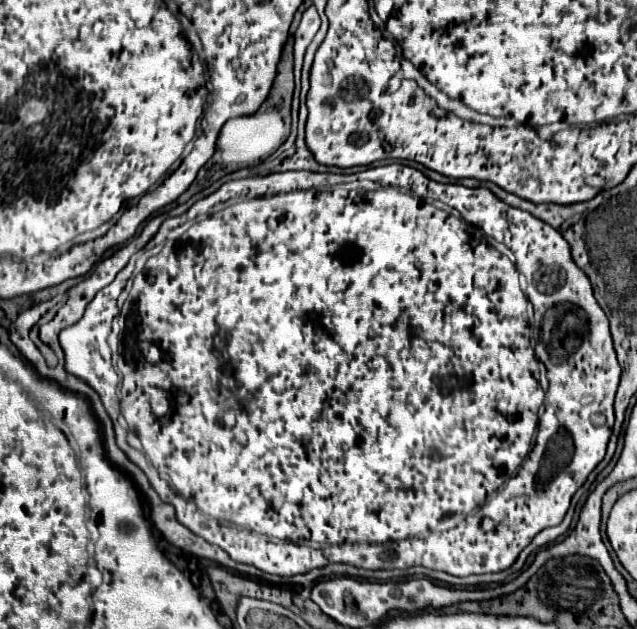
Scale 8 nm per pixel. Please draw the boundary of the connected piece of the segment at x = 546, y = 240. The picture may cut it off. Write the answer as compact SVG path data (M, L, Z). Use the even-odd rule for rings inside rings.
M385 165L385 167L377 167L377 169L366 169L366 170L364 170L364 171L361 171L361 172L359 172L359 173L355 173L355 174L350 174L350 175L346 175L346 174L335 174L335 173L311 173L311 171L287 171L287 173L271 173L271 175L263 175L263 177L247 177L247 179L239 179L239 181L229 181L229 183L225 183L225 185L223 185L223 187L221 187L221 189L219 189L219 191L215 191L215 193L213 193L213 195L209 195L209 197L205 197L205 199L201 199L201 201L197 201L197 203L195 203L195 205L193 205L193 207L191 207L191 209L189 209L189 211L187 211L187 213L185 213L185 215L180 215L180 216L176 216L176 217L170 217L170 218L167 218L167 219L166 219L166 220L165 220L165 221L164 221L164 222L163 222L163 223L162 223L162 224L161 224L161 226L160 226L160 228L159 228L159 230L158 230L158 231L157 231L157 233L156 233L156 234L155 234L155 236L154 236L154 237L153 237L153 238L152 238L152 239L151 239L151 240L150 240L150 241L149 241L149 242L148 242L148 243L147 243L147 245L146 245L146 246L145 246L145 247L144 247L144 248L142 248L142 249L141 249L141 250L140 250L140 251L138 251L138 252L137 252L137 253L135 253L135 254L134 254L134 255L133 255L133 256L132 256L132 257L131 257L131 258L134 258L134 259L131 259L131 261L129 261L129 263L127 263L127 265L125 265L125 267L123 267L123 269L121 269L121 271L119 271L119 273L117 273L117 277L115 277L115 281L113 281L113 283L109 283L109 285L107 285L107 287L103 287L103 289L101 289L101 291L99 291L99 293L97 293L97 295L95 295L95 299L93 299L93 301L91 301L91 303L89 303L89 305L87 305L87 309L85 309L85 315L83 315L83 317L81 317L81 319L79 319L79 321L77 321L77 323L75 323L75 325L71 325L71 327L67 327L67 329L63 329L63 331L61 331L61 335L59 335L59 343L61 343L61 347L63 347L63 351L65 351L65 371L67 371L67 373L71 373L71 375L75 375L75 377L79 377L79 379L83 379L83 381L87 381L87 383L89 383L89 385L91 385L91 387L93 387L93 389L95 389L95 391L97 391L97 393L99 393L99 397L101 397L101 401L103 401L103 405L104 405L104 407L105 407L105 409L107 409L107 413L108 413L108 415L109 415L109 417L110 417L110 418L111 418L111 420L112 420L112 422L113 422L113 425L114 425L114 431L115 431L115 435L116 435L116 443L117 443L117 445L118 445L118 447L119 447L119 448L120 448L120 449L121 449L121 450L123 450L123 452L124 452L124 453L125 453L125 454L126 454L126 455L127 455L127 456L128 456L128 455L129 455L129 456L130 456L130 455L133 455L133 450L134 450L134 449L133 449L133 448L131 448L131 447L130 447L130 446L129 446L129 445L128 445L128 444L127 444L127 443L126 443L126 442L125 442L125 439L126 439L126 435L127 435L127 431L126 431L126 430L125 430L125 429L123 429L123 427L121 427L121 426L120 426L120 425L119 425L119 423L118 423L118 420L117 420L117 419L118 419L118 416L119 416L119 415L123 415L123 417L125 417L125 419L127 419L127 424L128 424L128 426L129 426L129 429L131 429L131 431L133 431L133 433L135 433L135 435L137 435L137 437L139 437L139 441L141 441L141 445L143 445L143 451L145 451L145 455L147 455L147 457L149 457L149 461L151 461L151 463L153 463L153 467L155 467L155 469L157 469L157 471L155 471L155 472L152 472L152 474L150 474L150 476L148 476L148 477L147 477L147 478L148 478L148 480L149 480L149 482L150 482L150 484L151 484L151 486L152 486L152 487L153 487L153 489L155 489L155 491L157 491L157 493L159 493L159 497L160 497L160 498L161 498L161 499L163 499L163 501L165 501L165 503L171 503L171 505L173 505L173 507L175 507L175 511L177 511L177 521L179 521L179 523L183 523L183 525L185 525L185 527L189 527L189 529L191 529L191 531L193 531L193 533L195 533L195 535L201 535L201 537L207 537L207 541L209 541L209 543L213 543L213 545L219 545L219 547L221 547L221 549L223 549L223 551L227 551L227 553L229 553L229 557L231 557L231 559L235 559L235 561L239 561L239 563L247 563L247 565L255 565L255 567L257 567L257 569L261 569L261 571L267 571L267 573L275 573L275 575L285 575L285 577L287 577L287 575L297 575L297 573L307 573L307 571L309 571L309 569L315 569L315 567L321 567L321 565L327 565L327 563L349 563L349 565L357 565L357 567L363 567L363 569L407 569L407 567L413 567L413 565L423 565L423 567L429 567L429 569L439 569L439 571L447 571L447 573L451 573L451 575L459 575L459 577L465 577L465 575L473 575L473 573L497 573L497 571L503 571L503 569L507 569L507 567L511 567L511 565L513 565L513 561L515 561L515 559L517 559L517 555L519 555L519 553L521 553L521 551L523 551L523 549L525 549L525 547L527 547L527 545L529 545L529 543L531 543L531 539L533 539L533 537L535 537L535 535L537 535L537 533L539 533L539 531L543 531L543 529L545 529L545 527L551 527L551 525L559 525L559 523L561 523L561 521L563 521L563 517L565 517L565 513L567 513L567 509L569 509L569 503L571 503L571 497L573 497L573 495L575 495L575 491L577 491L577 489L579 489L579 487L581 487L581 485L583 485L583 483L585 483L585 479L587 479L587 477L589 477L589 473L591 473L591 471L593 471L593 469L595 469L595 467L597 467L597 465L599 465L599 461L601 461L601 459L603 459L603 457L605 457L605 449L607 449L607 445L608 445L608 442L609 442L609 439L610 439L610 437L611 437L611 434L612 434L612 429L613 429L613 421L615 421L615 415L613 415L613 399L615 399L615 391L617 391L617 385L619 385L619 377L621 377L621 367L619 367L619 361L617 361L617 357L615 357L615 349L613 349L613 339L611 339L611 331L609 331L609 319L605 319L605 315L603 315L603 309L601 309L601 307L599 307L599 303L597 303L597 301L595 301L595 297L593 297L593 289L591 289L591 281L589 281L589 277L585 277L585 273L583 273L583 271L581 271L581 269L579 269L579 267L577 267L577 265L575 265L575 261L573 261L573 257L571 257L571 247L569 247L569 243L567 243L567 241L565 241L565 239L563 239L563 235L561 235L561 233L557 233L557 231L555 231L555 229L553 229L553 227L551 227L551 225L549 225L549 223L545 223L545 221L541 221L541 219L537 219L537 217L533 217L533 215L531 215L531 213L527 213L527 211L521 211L521 209L517 209L517 207L511 207L511 205L507 205L507 203L503 203L503 201L501 201L501 199L497 199L497 197L493 197L493 193L491 193L491 191L489 191L489 189L467 189L467 187L461 187L461 185L443 185L443 183L437 183L437 181L433 181L433 179L429 179L429 177L425 177L425 175L423 175L423 173L421 173L421 171L419 171L419 169L415 169L415 167L407 167L407 165L397 165L397 169L393 169L393 165ZM359 181L373 181L373 183L377 183L377 185L379 185L379 189L373 189L373 191L367 191L367 189L363 189L363 185L359 185ZM331 189L337 189L337 193L335 193L335 195L333 195L333 197L331 197ZM425 199L435 199L435 201L441 201L441 203L445 203L445 205L451 205L451 209L455 209L455 211L459 211L459 213L461 213L461 217L465 217L465 221L469 221L469 223L473 223L473 225L477 225L477 227L479 227L479 229L475 229L475 227L473 227L473 225L469 225L469 223L465 223L465 221L463 221L463 219L461 219L461 217L457 217L457 215L453 215L453 217L449 217L449 213L447 213L447 211L443 211L443 209L437 209L437 207L435 207L435 205L431 205L431 203L427 203L427 201L425 201ZM331 201L333 201L333 203L335 203L335 205L337 205L337 207L335 207L335 209L337 209L337 215L335 215L335 217L337 217L337 219L333 219L333 221L331 221ZM483 231L485 231L485 233L487 233L487 235L491 235L491 237L493 237L493 239L497 239L497 241L501 241L501 243L505 243L505 245L507 245L507 247L509 247L509 249L511 249L511 251L513 251L513 255L515 255L515 261L517 261L517 263L513 263L513 261L511 261L511 259L509 259L509 257L507 257L507 255L503 255L503 253L501 253L501 251L497 251L497 247L495 247L495 245L493 245L493 243L491 243L491 241L487 241L487 239L491 239L491 237L487 237L487 235L485 235L485 233L483 233ZM129 280L132 280L132 287L131 287L131 293L129 293L129 299L127 299L127 301L129 301L129 309L127 309L127 315L125 315L125 329L123 329L123 339L121 339L121 341L123 341L123 351L122 351L122 350L121 350L121 349L119 349L119 351L121 351L121 359L123 359L123 365L121 365L121 367L119 367L119 373L121 373L121 375L123 375L123 378L122 378L122 380L121 380L121 382L120 382L120 383L119 383L119 377L120 377L120 379L121 379L121 376L120 376L120 375L119 375L119 373L118 373L118 371L117 371L117 363L112 363L112 352L111 352L111 349L109 349L109 343L107 343L107 337L109 337L109 333L111 333L111 330L112 330L112 321L113 321L113 317L116 317L116 316L117 316L117 315L118 315L118 314L119 314L119 309L118 309L118 306L117 306L117 300L118 300L118 297L119 297L119 293L121 293L121 289L123 289L123 287L125 287L125 283L127 283L127 281L129 281ZM526 288L527 288L527 297L529 297L529 301L531 301L531 303L533 303L533 310L534 310L534 323L533 323L533 328L534 328L534 330L533 330L533 338L534 338L534 341L535 341L535 346L534 346L534 350L535 350L535 351L533 351L533 347L531 347L531 321L529 321L529 315L527 315L527 297L525 297L525 293L523 293L523 291L525 291L525 290L526 290ZM559 303L561 303L561 305L565 305L565 307L567 307L567 309L569 309L569 311L571 311L571 313L569 313L569 315L567 315L567 317L569 317L569 323L567 323L567 325L569 325L569 327L567 327L567 329L559 329L559 341L557 341L557 343L559 343L559 345L549 345L549 339L547 339L547 343L545 343L545 341L543 341L543 339L541 339L541 321L542 321L542 320L543 320L543 315L544 315L544 314L545 314L545 313L546 313L546 311L547 311L547 309L549 309L549 308L550 308L550 307L553 307L553 306L555 306L555 305L559 305ZM535 355L536 355L536 357L537 357L537 359L539 359L539 361L541 361L541 363L543 363L543 365L545 365L545 369L547 369L547 379L549 379L549 391L547 391L547 395L545 395L545 393L543 393L543 389L541 389L541 385L539 385L539 361L537 361L537 359L535 359ZM543 397L545 397L545 413L543 413L543 419L541 419L541 425L539 425L539 431L537 431L537 441L535 441L535 445L533 445L533 449L531 449L531 439L533 439L533 433L535 433L535 429L537 429L537 423L539 423L539 417L537 417L537 413L539 413L539 407L541 407L541 405L543 405ZM595 413L601 413L601 415L603 415L603 417L605 417L605 423L603 423L603 425L595 425L595 423L593 423L593 421L591 421L591 417L593 417L593 415L595 415ZM483 519L491 519L491 521L493 521L493 525L495 525L495 529L493 529L493 531L485 531L485 529L483 529Z

